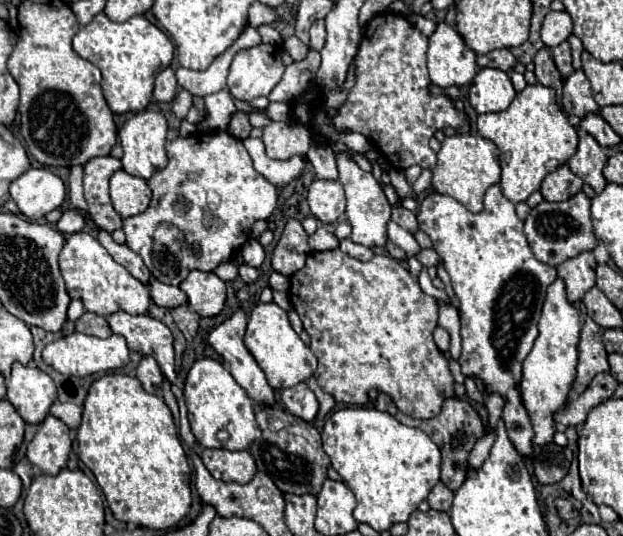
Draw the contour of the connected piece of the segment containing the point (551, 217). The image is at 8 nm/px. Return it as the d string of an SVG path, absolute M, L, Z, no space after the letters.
M580 191L568 201L562 203L550 203L542 201L538 207L530 211L530 215L524 221L524 233L528 237L528 245L534 253L534 257L542 263L548 263L552 267L558 267L570 257L576 257L584 251L592 251L596 245L596 237L592 231L590 221L590 199Z

